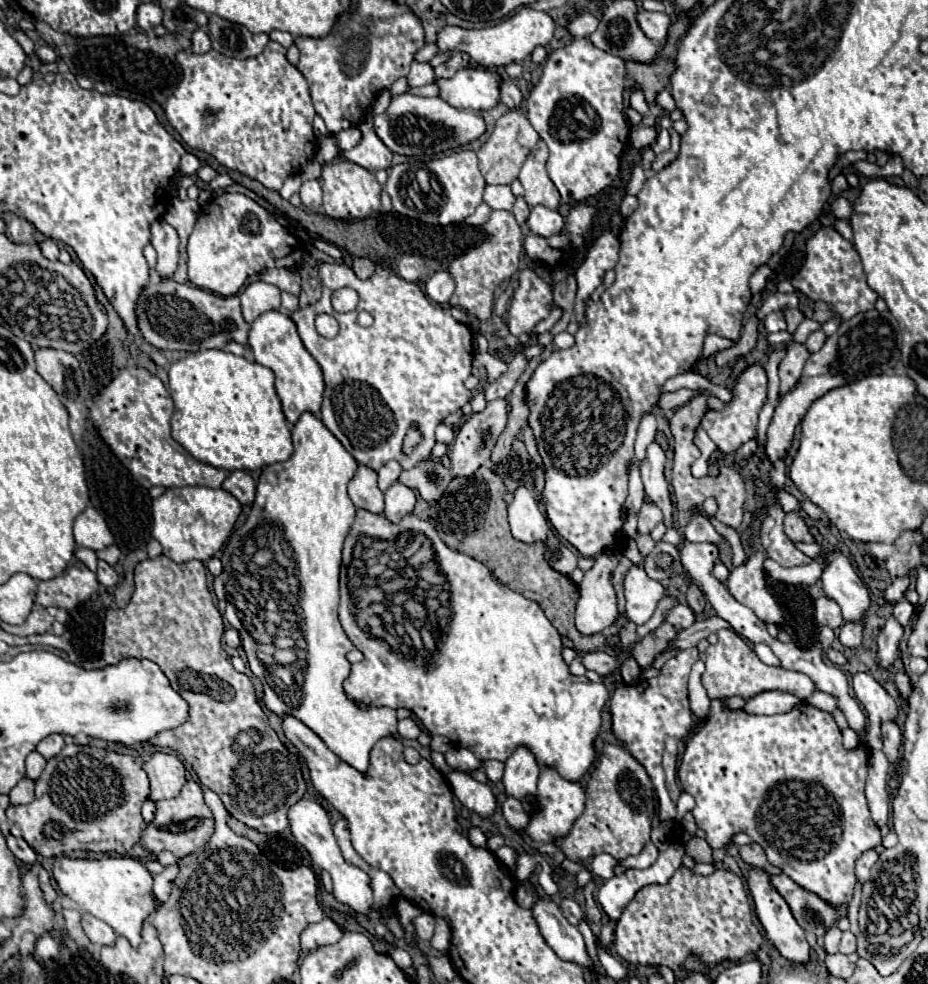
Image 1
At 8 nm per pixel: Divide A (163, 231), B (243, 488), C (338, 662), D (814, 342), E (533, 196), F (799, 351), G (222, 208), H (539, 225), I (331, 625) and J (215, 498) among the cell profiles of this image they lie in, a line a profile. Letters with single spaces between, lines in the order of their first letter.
A
B
C I
D
E
F
G
H
J

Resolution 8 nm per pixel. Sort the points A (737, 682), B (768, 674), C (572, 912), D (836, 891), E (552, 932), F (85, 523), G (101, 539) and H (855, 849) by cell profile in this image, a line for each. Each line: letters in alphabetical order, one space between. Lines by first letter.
A B
C
D H
E
F G

